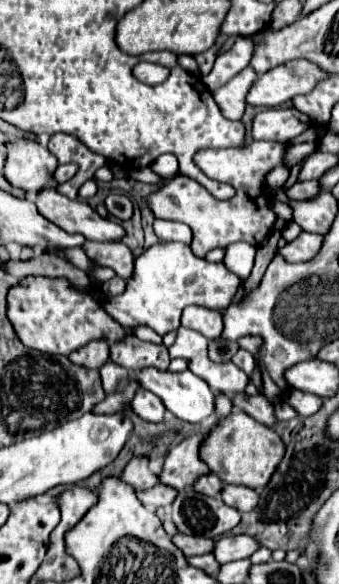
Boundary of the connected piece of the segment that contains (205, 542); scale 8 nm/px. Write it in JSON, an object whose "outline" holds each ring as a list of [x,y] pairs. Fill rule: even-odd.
{"outline":[[[175,534],[173,542],[183,550],[185,556],[199,556],[199,554],[207,554],[213,552],[215,540],[205,538],[205,536],[187,536],[187,534]]]}

